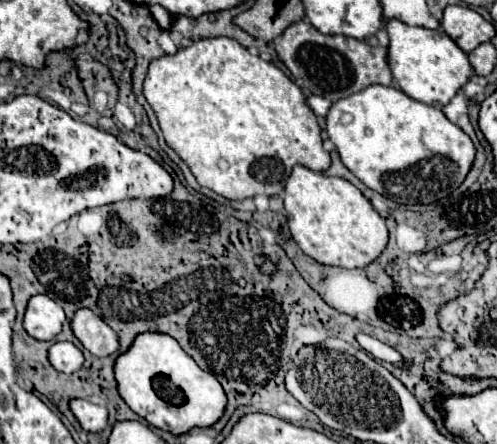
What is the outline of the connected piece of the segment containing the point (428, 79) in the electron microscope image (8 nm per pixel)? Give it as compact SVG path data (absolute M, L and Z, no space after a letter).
M397 19L387 21L389 33L389 65L397 85L413 99L433 105L445 107L459 89L469 81L473 75L473 67L467 59L467 53L457 47L457 43L443 31L443 29L425 29L425 27L411 27Z

